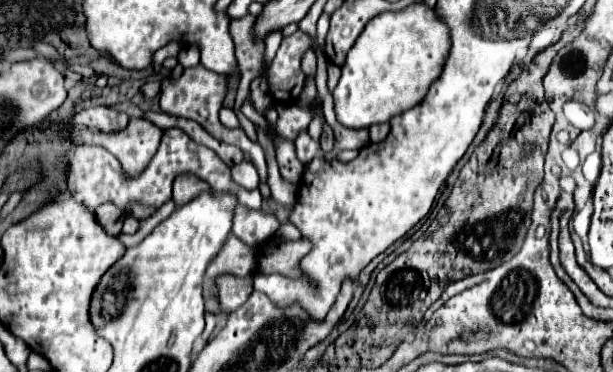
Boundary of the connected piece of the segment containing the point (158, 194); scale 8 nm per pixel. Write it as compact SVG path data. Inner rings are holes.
M178 127L164 131L160 149L156 151L154 159L150 161L150 165L142 171L142 175L138 179L124 181L122 179L122 165L116 161L116 157L112 153L108 153L102 147L72 145L66 155L68 155L68 189L72 193L76 193L90 209L96 209L98 205L102 205L106 201L112 201L122 209L128 209L128 201L140 201L144 205L160 207L170 199L174 179L178 175L184 175L184 173L192 173L192 175L200 177L202 181L210 183L212 189L216 189L216 191L238 193L240 205L246 205L250 209L260 209L260 205L262 205L262 195L258 189L254 189L254 191L238 189L238 185L234 185L234 181L230 179L230 167L212 149L196 145Z

